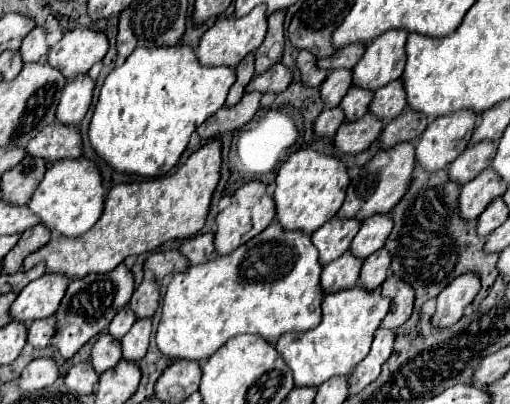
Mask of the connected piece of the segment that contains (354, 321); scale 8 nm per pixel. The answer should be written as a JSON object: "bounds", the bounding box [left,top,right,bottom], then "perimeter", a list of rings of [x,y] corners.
{"bounds":[277,284,391,386],"perimeter":[[[355,284],[355,288],[345,288],[345,290],[333,292],[333,294],[327,294],[323,300],[323,320],[317,328],[313,328],[309,332],[301,332],[301,334],[287,332],[287,336],[281,336],[277,340],[277,352],[283,356],[287,366],[293,370],[295,386],[319,386],[333,376],[351,374],[351,370],[369,354],[375,330],[379,328],[381,320],[389,312],[389,306],[391,306],[391,298],[381,296],[377,290],[367,292],[361,284]]]}

